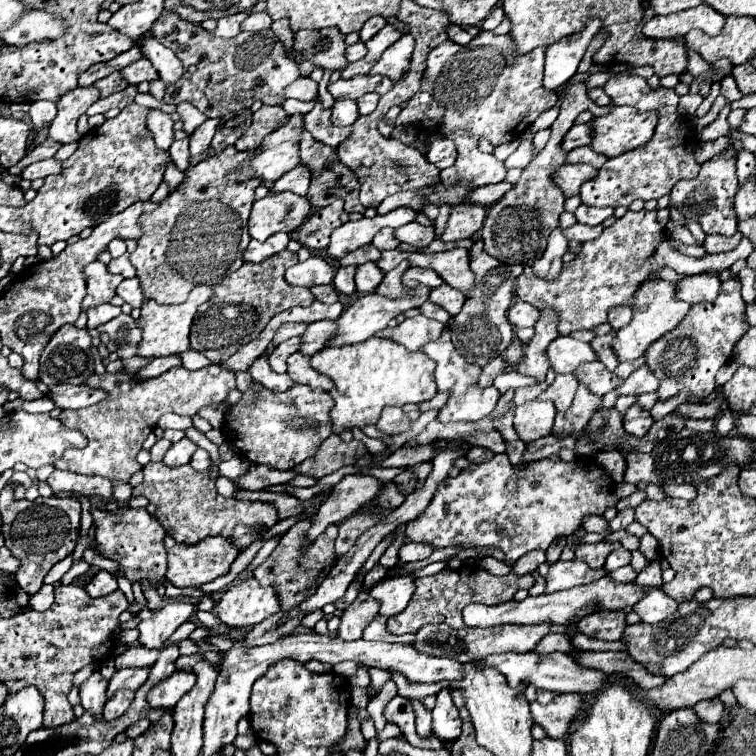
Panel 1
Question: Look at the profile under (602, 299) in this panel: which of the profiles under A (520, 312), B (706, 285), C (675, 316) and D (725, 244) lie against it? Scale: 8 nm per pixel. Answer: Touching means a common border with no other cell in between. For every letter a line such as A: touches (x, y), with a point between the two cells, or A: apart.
A: touches (528, 302)
B: touches (696, 274)
C: touches (636, 290)
D: touches (726, 251)

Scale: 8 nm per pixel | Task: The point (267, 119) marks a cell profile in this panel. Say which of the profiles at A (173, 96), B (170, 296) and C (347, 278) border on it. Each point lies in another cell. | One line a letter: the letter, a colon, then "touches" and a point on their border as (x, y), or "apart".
A: touches (272, 105)
B: touches (242, 151)
C: apart

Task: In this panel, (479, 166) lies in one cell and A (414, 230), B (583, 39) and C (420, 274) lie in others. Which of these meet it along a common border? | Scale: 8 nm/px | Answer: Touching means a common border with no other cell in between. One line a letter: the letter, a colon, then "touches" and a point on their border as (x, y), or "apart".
A: apart
B: touches (544, 74)
C: apart

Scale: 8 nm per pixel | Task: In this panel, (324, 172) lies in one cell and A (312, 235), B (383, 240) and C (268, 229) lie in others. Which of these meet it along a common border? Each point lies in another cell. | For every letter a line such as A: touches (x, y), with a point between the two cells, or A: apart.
A: touches (332, 202)
B: apart
C: touches (308, 202)

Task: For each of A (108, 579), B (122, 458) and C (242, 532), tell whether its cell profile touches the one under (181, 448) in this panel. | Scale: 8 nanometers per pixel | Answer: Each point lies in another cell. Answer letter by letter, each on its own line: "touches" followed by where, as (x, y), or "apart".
A: apart
B: apart
C: touches (174, 466)

